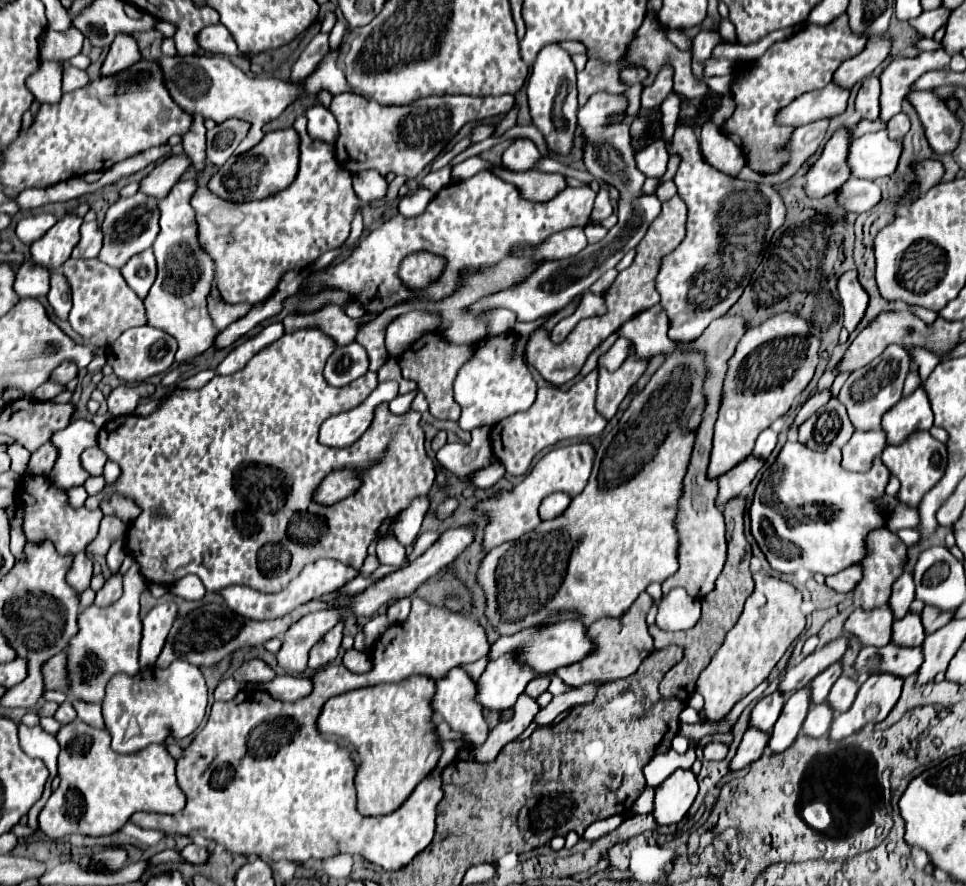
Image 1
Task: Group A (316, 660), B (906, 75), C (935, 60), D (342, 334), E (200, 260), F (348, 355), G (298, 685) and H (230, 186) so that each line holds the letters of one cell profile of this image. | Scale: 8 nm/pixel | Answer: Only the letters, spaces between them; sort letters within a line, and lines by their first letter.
A
B C
D
E
F
G
H

